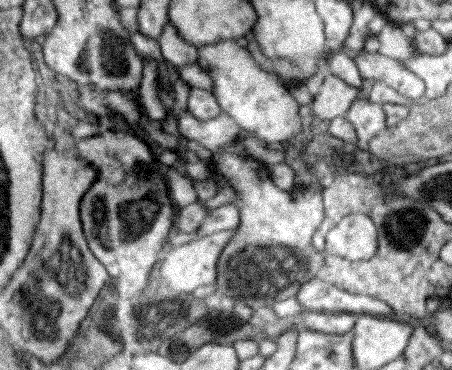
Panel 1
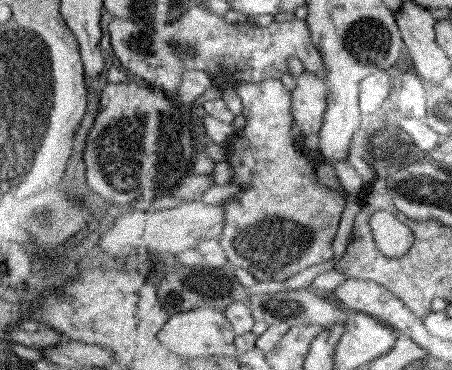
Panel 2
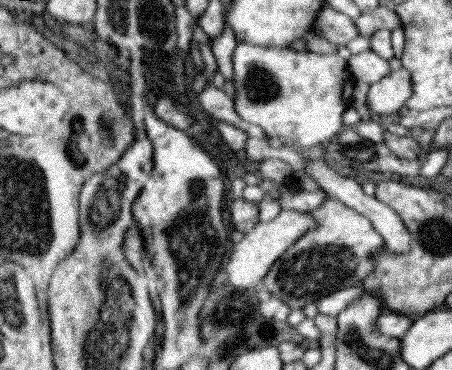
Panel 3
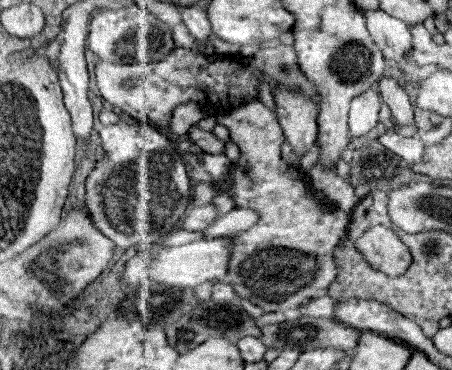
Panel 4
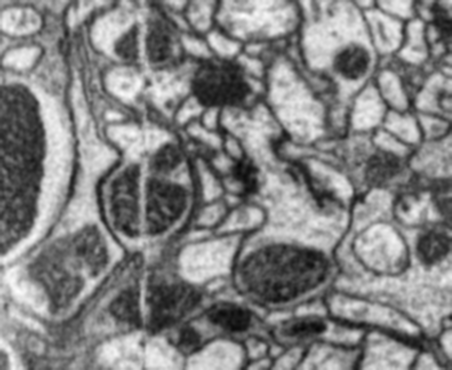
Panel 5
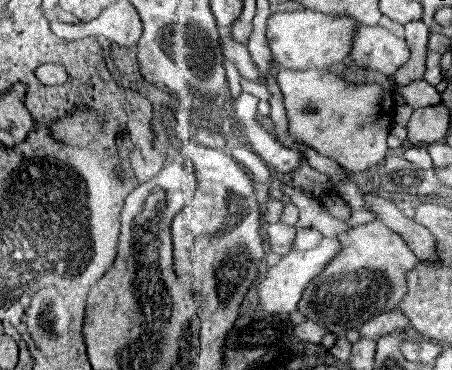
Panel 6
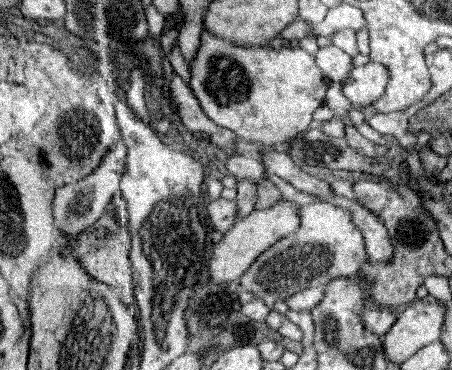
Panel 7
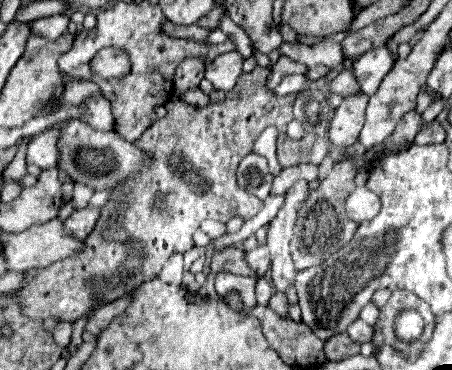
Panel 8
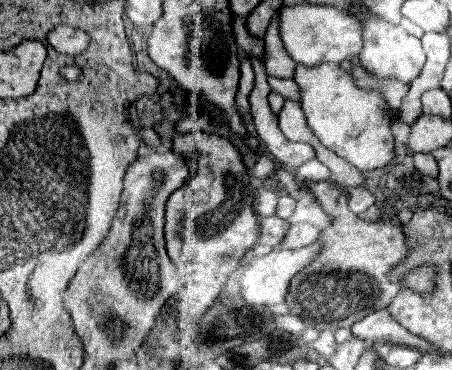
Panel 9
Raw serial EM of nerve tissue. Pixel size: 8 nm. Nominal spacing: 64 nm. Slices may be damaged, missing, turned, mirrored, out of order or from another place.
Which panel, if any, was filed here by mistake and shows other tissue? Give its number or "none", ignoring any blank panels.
8

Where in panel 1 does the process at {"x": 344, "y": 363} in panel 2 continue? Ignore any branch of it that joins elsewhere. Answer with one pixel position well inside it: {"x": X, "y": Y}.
{"x": 378, "y": 341}

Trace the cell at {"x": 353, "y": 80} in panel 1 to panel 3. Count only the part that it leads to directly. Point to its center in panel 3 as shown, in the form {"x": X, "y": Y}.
{"x": 369, "y": 67}

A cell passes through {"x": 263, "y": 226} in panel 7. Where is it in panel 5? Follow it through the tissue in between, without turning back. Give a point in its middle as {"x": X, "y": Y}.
{"x": 198, "y": 264}

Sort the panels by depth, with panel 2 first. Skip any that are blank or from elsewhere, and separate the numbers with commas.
2, 4, 5, 1, 9, 6, 3, 7

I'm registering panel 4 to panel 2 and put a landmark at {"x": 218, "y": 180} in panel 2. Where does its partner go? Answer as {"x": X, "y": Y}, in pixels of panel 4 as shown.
{"x": 213, "y": 214}

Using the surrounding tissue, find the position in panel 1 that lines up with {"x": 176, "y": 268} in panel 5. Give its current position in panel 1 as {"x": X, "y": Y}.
{"x": 153, "y": 279}

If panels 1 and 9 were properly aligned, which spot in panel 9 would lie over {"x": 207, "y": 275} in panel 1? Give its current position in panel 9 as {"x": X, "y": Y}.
{"x": 273, "y": 292}

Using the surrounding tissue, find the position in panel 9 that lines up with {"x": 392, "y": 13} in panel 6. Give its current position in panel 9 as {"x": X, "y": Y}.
{"x": 412, "y": 15}

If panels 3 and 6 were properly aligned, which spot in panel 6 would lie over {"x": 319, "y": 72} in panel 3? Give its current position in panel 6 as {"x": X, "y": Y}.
{"x": 365, "y": 94}

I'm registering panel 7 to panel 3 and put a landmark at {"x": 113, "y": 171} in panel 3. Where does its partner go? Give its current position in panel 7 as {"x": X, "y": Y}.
{"x": 84, "y": 175}

